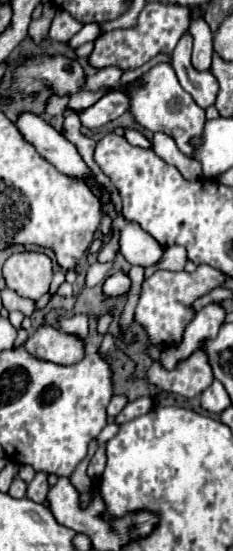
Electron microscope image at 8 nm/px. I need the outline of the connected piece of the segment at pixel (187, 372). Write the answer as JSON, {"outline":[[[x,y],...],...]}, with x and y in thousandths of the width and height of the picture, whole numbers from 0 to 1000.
{"outline":[[[841,637],[807,655],[773,659],[747,673],[712,673],[687,666],[678,655],[661,655],[627,684],[644,695],[790,721],[858,717],[918,691],[918,677],[893,659],[884,637]]]}

